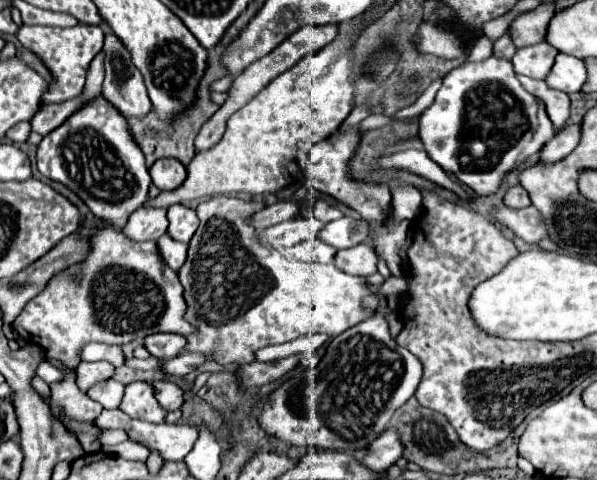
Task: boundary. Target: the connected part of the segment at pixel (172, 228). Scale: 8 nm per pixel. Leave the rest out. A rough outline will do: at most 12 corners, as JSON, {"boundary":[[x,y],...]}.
{"boundary":[[168,207],[168,235],[188,243],[198,229],[196,211]]}

